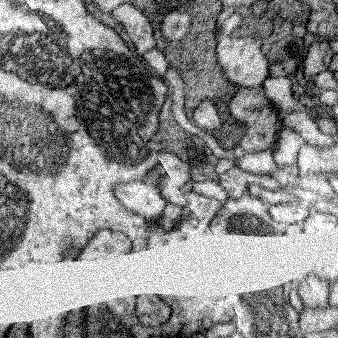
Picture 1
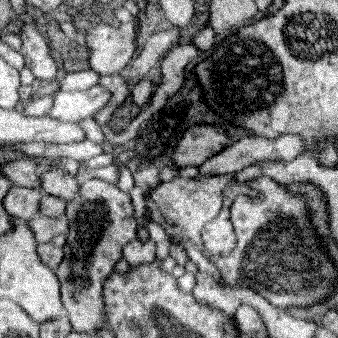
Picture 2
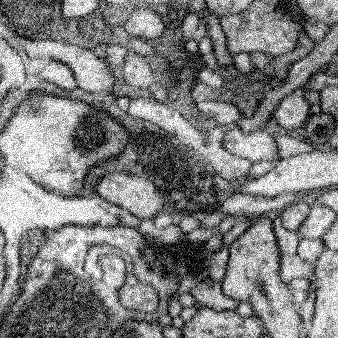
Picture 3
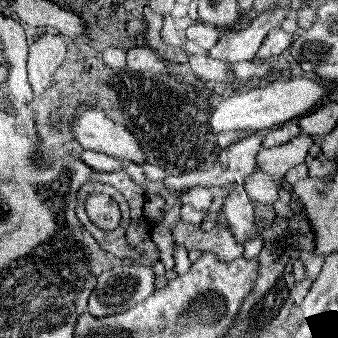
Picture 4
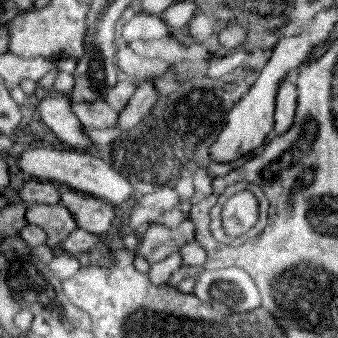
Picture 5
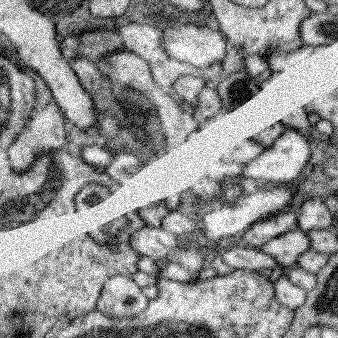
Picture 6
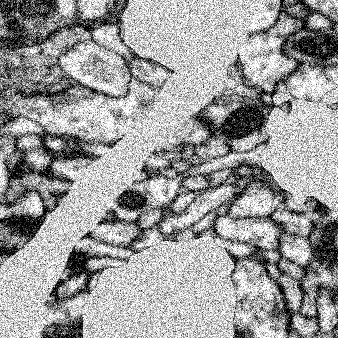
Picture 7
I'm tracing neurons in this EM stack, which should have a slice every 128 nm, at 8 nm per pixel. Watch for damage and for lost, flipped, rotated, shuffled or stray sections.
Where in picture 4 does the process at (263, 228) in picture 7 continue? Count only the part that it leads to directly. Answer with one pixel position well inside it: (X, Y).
(274, 161)

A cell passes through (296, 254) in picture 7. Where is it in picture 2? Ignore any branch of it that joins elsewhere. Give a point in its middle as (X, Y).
(49, 206)

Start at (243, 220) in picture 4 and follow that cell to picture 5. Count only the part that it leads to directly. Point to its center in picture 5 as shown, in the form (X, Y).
(93, 215)

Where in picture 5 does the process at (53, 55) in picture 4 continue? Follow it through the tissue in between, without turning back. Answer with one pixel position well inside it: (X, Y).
(286, 100)

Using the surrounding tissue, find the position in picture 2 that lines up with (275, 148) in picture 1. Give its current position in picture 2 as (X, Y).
(70, 137)

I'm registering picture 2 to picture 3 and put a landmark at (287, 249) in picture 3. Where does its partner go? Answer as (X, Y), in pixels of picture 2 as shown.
(73, 204)

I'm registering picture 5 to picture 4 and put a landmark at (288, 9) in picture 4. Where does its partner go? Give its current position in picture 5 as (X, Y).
(19, 71)

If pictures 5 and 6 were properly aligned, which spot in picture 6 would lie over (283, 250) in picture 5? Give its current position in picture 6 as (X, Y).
(74, 272)

